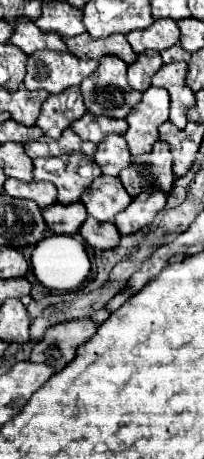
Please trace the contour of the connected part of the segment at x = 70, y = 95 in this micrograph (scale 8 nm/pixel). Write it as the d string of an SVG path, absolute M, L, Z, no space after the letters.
M80 87L66 89L64 93L50 95L48 101L42 105L42 113L36 125L44 131L44 135L58 139L64 129L68 129L78 117L86 113Z

